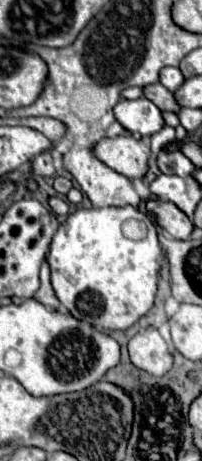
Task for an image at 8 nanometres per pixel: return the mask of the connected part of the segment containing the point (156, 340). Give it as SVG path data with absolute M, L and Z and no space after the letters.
M153 327L139 331L129 341L129 357L135 367L151 375L165 375L173 365L173 357L167 349L167 343Z

